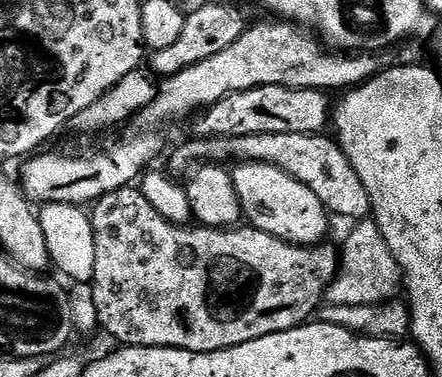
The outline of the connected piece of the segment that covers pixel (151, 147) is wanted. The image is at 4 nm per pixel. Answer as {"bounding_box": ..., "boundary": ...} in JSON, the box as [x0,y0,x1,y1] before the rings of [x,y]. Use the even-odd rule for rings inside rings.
{"bounding_box":[19,17,383,205],"boundary":[[[280,17],[272,21],[274,23],[257,23],[254,27],[252,24],[239,41],[223,49],[223,53],[215,53],[215,57],[207,57],[207,61],[183,69],[183,73],[168,76],[158,86],[153,102],[133,116],[122,130],[126,131],[121,135],[121,143],[113,143],[106,151],[97,151],[94,155],[34,154],[19,176],[25,194],[37,205],[92,205],[107,193],[140,180],[152,164],[149,162],[165,147],[165,139],[160,135],[161,123],[169,123],[172,119],[184,120],[231,93],[255,89],[259,85],[283,85],[287,89],[334,93],[366,83],[383,70],[380,54],[338,53],[304,26]]]}

